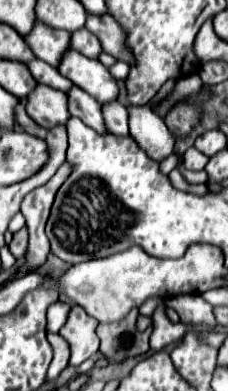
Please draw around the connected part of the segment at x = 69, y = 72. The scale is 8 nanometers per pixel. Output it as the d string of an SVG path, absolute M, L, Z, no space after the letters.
M68 51L58 71L64 77L68 77L76 87L96 97L100 103L112 103L120 95L118 81L110 75L108 67L104 67L98 59L88 59L82 53Z

